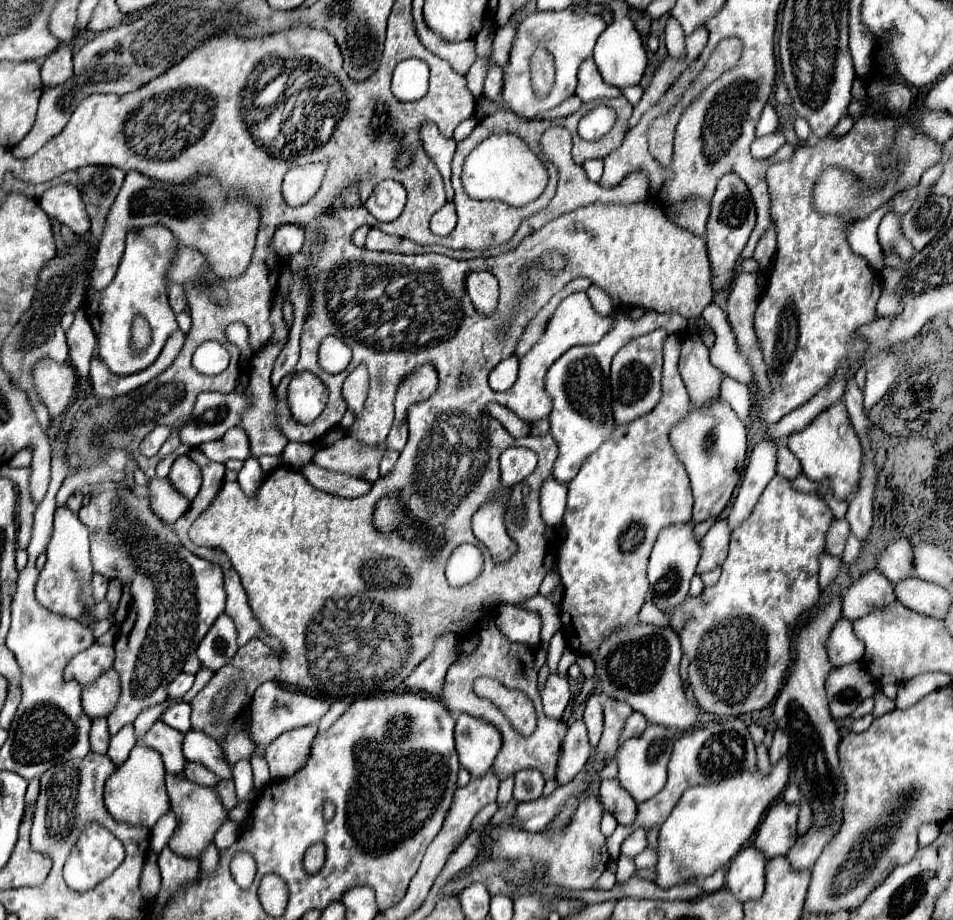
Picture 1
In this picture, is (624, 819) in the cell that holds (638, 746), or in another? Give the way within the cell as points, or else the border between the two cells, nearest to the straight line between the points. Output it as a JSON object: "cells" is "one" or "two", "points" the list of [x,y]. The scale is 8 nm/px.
{"cells":"two","points":[[616,779],[619,782],[619,785],[623,787],[623,789],[626,789],[631,794],[631,797],[633,797],[633,799],[638,804]]}

